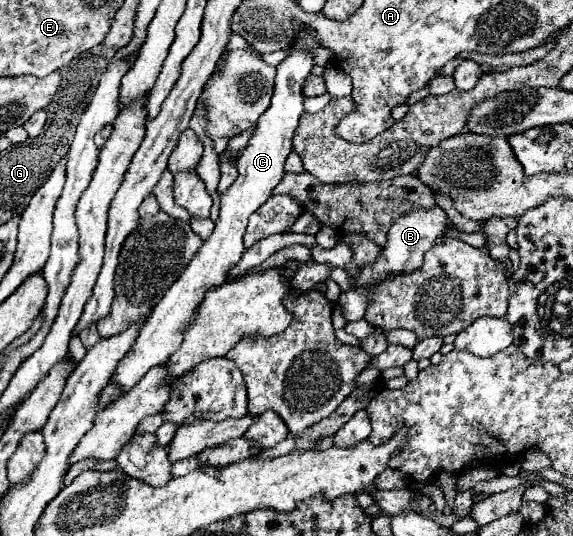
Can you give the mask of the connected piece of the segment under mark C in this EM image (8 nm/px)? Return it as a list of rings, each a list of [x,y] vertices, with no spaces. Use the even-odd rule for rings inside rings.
[[[294,21],[296,39],[288,47],[288,57],[276,67],[276,79],[274,79],[274,95],[270,107],[260,115],[260,121],[256,125],[254,137],[248,141],[248,147],[242,151],[238,159],[238,179],[232,183],[232,187],[222,193],[220,201],[220,217],[216,221],[214,233],[204,239],[204,245],[196,253],[196,257],[190,261],[188,269],[178,277],[178,281],[166,291],[160,305],[152,309],[152,313],[146,317],[144,325],[138,331],[138,337],[132,345],[132,349],[122,357],[120,365],[116,365],[116,371],[110,377],[110,383],[114,383],[120,389],[120,397],[148,373],[154,365],[166,363],[168,357],[180,347],[180,339],[184,339],[184,331],[192,321],[196,319],[200,301],[204,295],[226,281],[228,269],[240,261],[240,255],[244,251],[242,235],[246,231],[248,217],[272,195],[272,189],[280,183],[284,175],[284,161],[286,155],[292,151],[292,135],[298,125],[300,115],[304,113],[304,81],[312,73],[314,67],[314,51],[320,49],[320,39],[308,25],[302,21]]]

